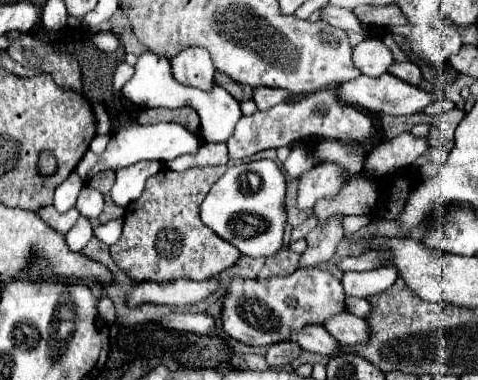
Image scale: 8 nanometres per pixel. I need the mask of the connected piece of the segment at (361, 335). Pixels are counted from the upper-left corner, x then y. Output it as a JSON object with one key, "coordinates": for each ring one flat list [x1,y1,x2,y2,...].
{"coordinates":[[340,313,340,317,332,317,324,327,342,347,358,347,370,341,370,325,352,313]]}

